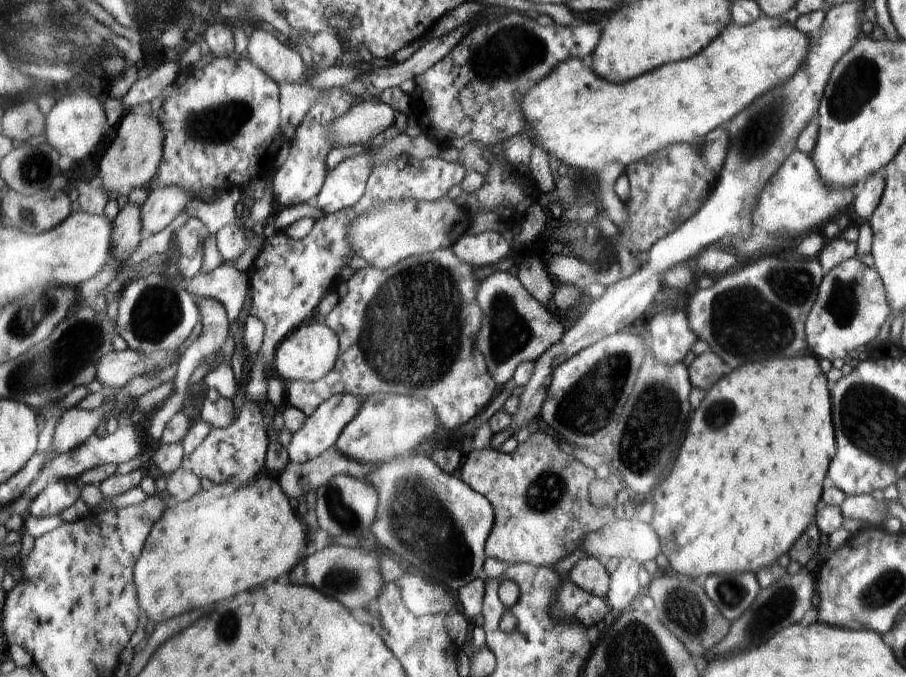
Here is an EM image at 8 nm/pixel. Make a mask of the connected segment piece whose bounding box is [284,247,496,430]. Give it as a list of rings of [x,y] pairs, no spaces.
[[[450,247],[410,256],[384,270],[372,266],[356,270],[346,282],[346,296],[322,319],[340,340],[340,354],[334,369],[315,382],[284,382],[286,405],[310,416],[321,407],[322,402],[329,401],[336,394],[350,394],[360,399],[376,392],[386,392],[414,396],[426,402],[434,408],[438,423],[450,430],[462,427],[476,414],[479,415],[488,406],[488,400],[492,400],[496,384],[486,370],[484,356],[477,343],[482,310],[476,302],[480,281],[473,276],[475,269],[458,259]]]

